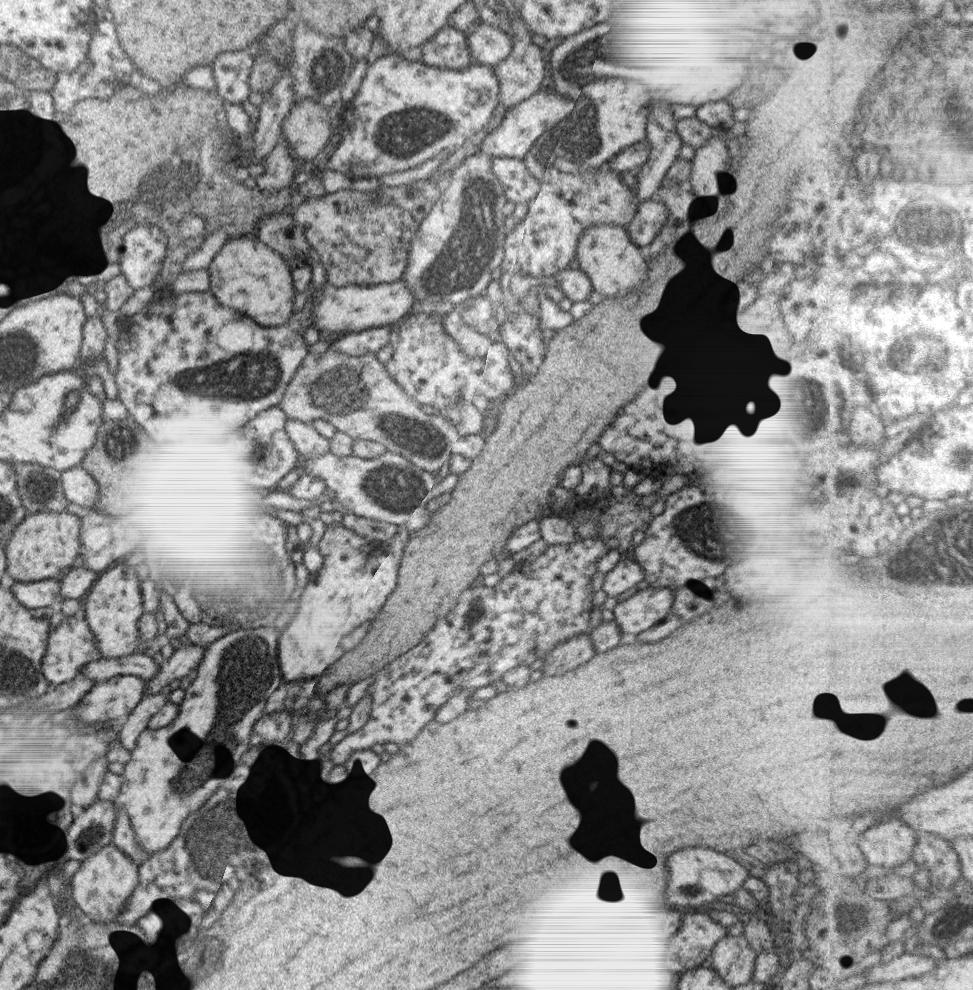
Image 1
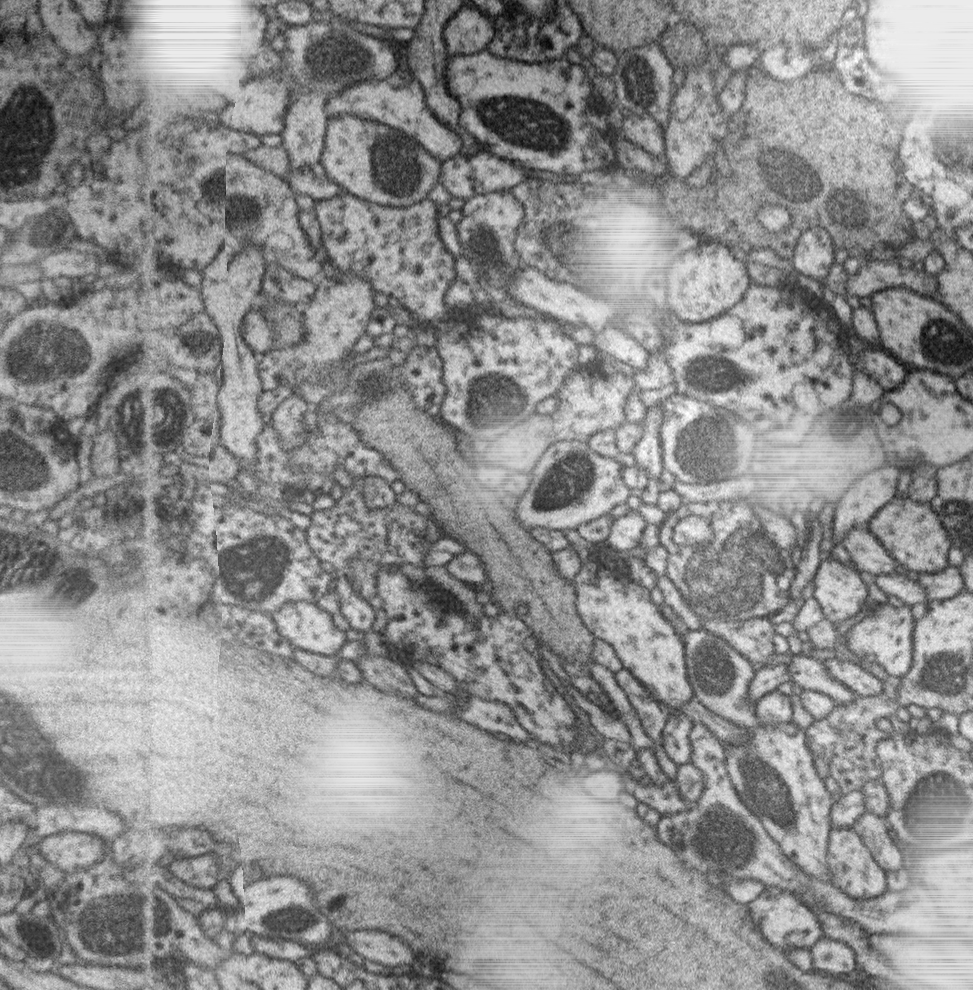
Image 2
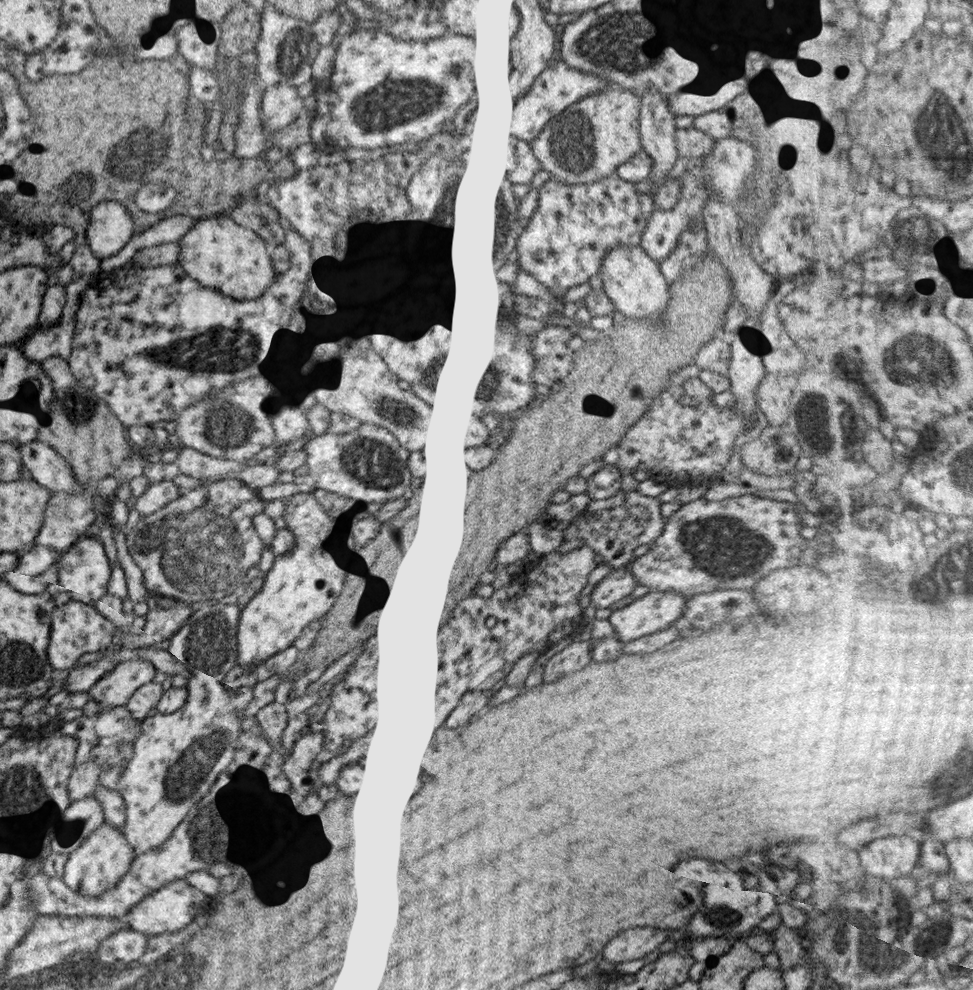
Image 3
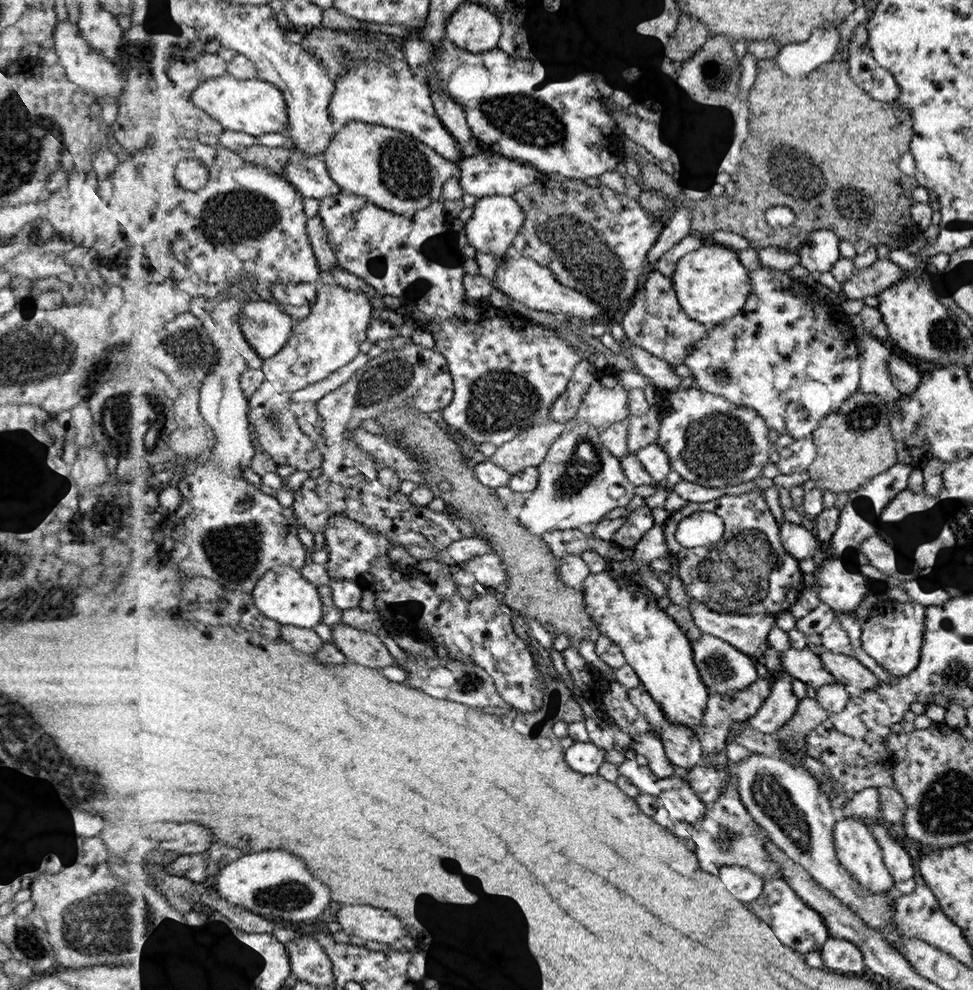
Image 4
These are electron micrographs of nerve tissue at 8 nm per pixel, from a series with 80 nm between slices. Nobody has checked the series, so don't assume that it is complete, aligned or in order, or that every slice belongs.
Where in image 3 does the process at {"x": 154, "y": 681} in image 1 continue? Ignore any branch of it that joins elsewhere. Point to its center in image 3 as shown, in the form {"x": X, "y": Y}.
{"x": 160, "y": 624}

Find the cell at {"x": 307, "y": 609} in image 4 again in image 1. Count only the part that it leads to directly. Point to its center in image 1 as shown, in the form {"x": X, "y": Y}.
{"x": 638, "y": 613}

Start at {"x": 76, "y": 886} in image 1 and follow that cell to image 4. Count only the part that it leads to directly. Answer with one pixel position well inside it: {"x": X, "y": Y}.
{"x": 856, "y": 848}

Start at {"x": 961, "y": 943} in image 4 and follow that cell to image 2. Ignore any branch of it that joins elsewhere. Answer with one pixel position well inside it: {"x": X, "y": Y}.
{"x": 719, "y": 835}

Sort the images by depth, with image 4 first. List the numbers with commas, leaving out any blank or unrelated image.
4, 2, 3, 1

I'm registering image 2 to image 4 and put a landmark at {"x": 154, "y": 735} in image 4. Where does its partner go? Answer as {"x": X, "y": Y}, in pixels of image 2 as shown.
{"x": 165, "y": 734}

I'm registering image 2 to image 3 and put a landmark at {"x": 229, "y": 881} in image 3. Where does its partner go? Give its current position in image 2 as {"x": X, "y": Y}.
{"x": 732, "y": 891}

